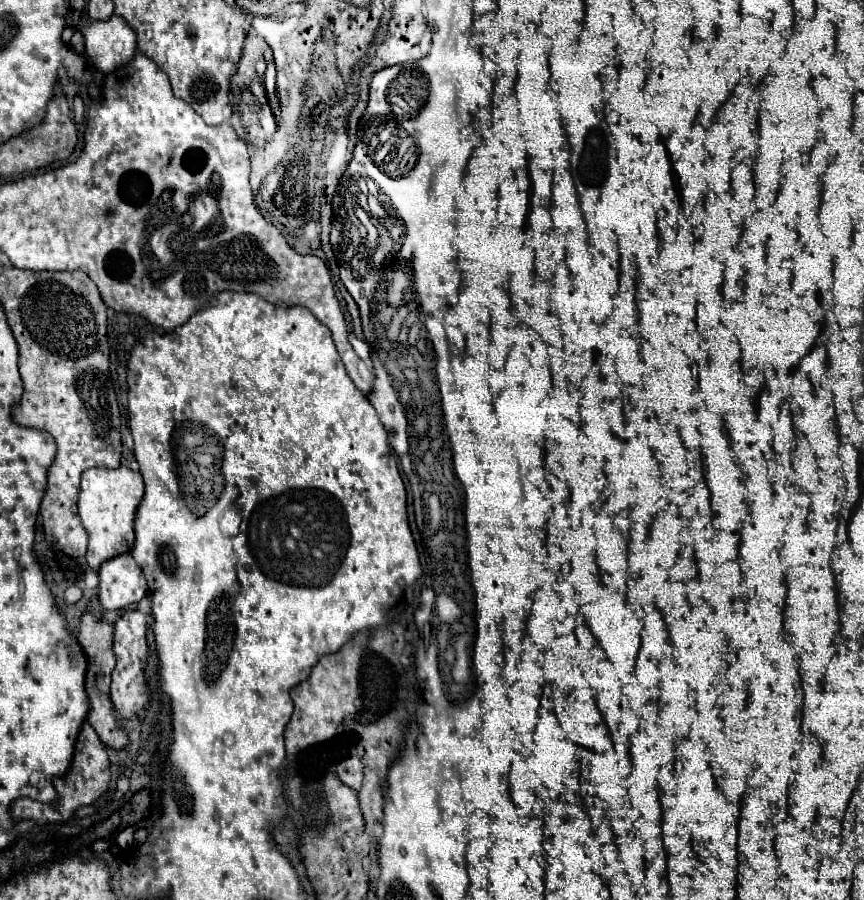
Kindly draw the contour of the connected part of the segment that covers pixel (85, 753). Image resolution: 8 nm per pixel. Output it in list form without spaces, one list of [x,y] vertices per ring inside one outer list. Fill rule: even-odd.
[[[84,723],[82,731],[80,731],[80,739],[76,743],[76,755],[72,761],[70,771],[64,777],[56,777],[54,779],[54,787],[58,791],[58,805],[44,805],[32,799],[18,799],[12,805],[12,815],[16,819],[32,819],[34,823],[56,823],[56,821],[66,821],[68,817],[72,817],[72,813],[82,807],[82,805],[90,805],[90,801],[96,801],[104,791],[106,791],[106,783],[110,783],[110,761],[108,761],[108,753],[106,747],[102,745],[102,741],[98,739],[98,735],[94,733],[94,729]]]

